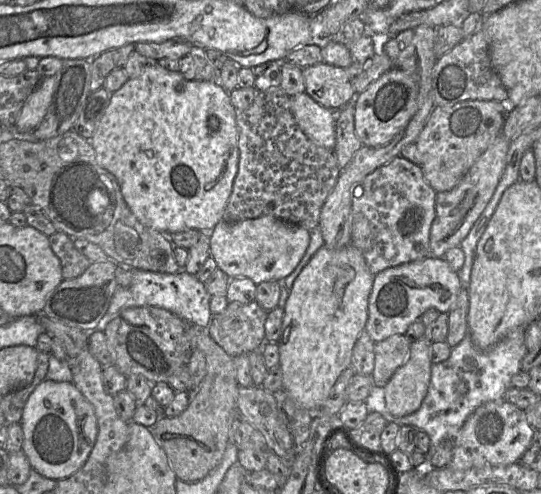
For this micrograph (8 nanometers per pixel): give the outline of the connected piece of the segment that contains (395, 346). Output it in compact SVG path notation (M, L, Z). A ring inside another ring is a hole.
M395 334L374 345L375 366L371 374L374 385L384 387L394 372L409 356L410 342L405 335Z

